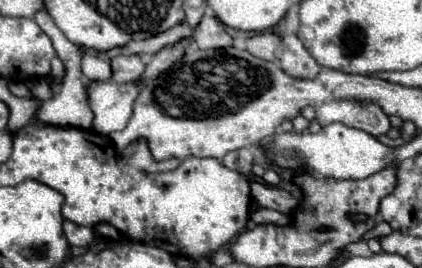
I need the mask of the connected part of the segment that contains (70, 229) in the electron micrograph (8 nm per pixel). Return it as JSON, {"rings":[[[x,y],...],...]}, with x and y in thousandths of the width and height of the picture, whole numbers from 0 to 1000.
{"rings":[[[154,821],[154,836],[149,836],[149,866],[154,866],[168,918],[211,918],[225,888],[225,866],[216,851],[173,836],[164,821]]]}

